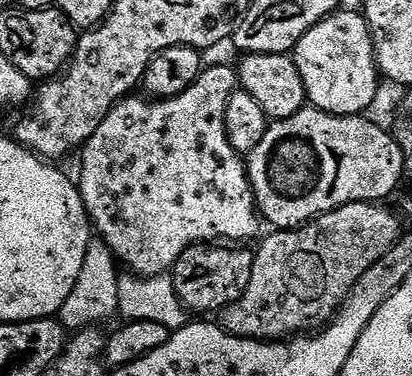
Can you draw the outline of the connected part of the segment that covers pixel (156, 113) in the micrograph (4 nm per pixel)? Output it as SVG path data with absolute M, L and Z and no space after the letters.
M208 66L206 69L200 71L199 75L193 81L193 85L189 85L180 95L174 95L171 99L160 99L158 101L152 101L150 98L142 97L143 99L135 99L136 97L128 97L120 101L119 104L115 106L105 117L105 121L101 121L101 125L97 125L97 133L93 133L93 137L89 137L89 141L83 144L81 148L81 156L83 155L83 160L79 163L79 175L77 174L77 186L79 192L81 193L81 201L85 205L87 210L87 216L91 218L92 228L97 232L98 238L102 239L106 243L112 254L115 255L116 260L128 272L134 273L136 275L161 275L170 272L174 268L175 263L179 260L179 254L183 251L187 251L190 247L196 245L215 245L220 241L230 241L235 245L246 244L246 239L251 239L259 231L259 223L261 224L261 216L255 206L255 194L251 188L251 179L247 176L247 164L245 162L244 156L241 156L235 152L233 145L229 145L229 137L225 133L225 105L229 105L229 97L235 90L239 87L239 77L234 66L231 67L211 67Z

